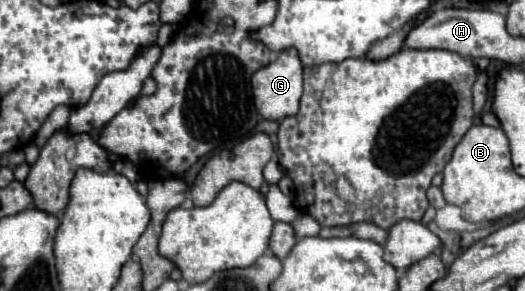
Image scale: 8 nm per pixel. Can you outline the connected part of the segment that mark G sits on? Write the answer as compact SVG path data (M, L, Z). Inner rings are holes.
M294 48L280 52L272 64L260 68L254 74L252 96L254 96L256 110L260 110L260 116L266 120L284 120L298 112L298 102L302 96L302 64ZM258 94L260 94L260 100L258 100Z

